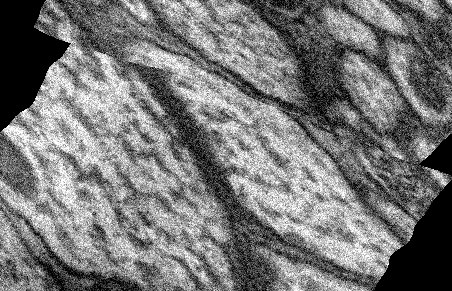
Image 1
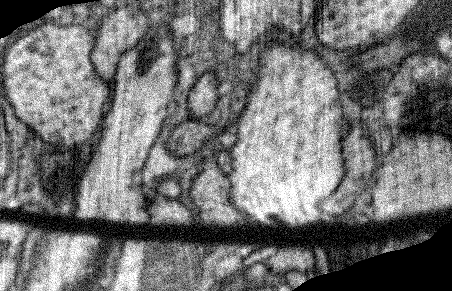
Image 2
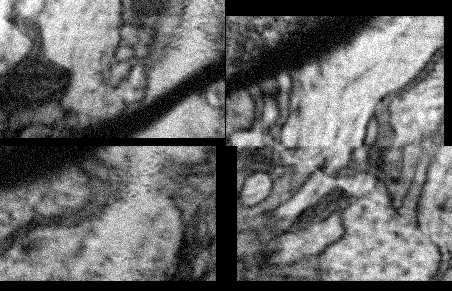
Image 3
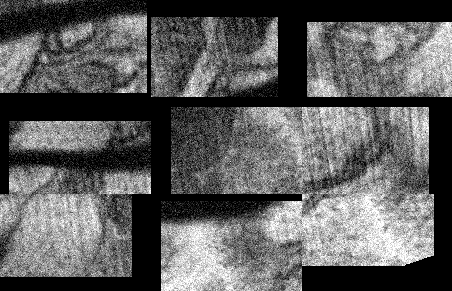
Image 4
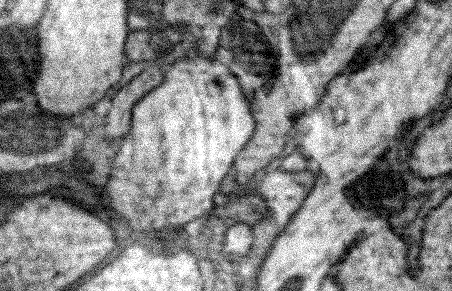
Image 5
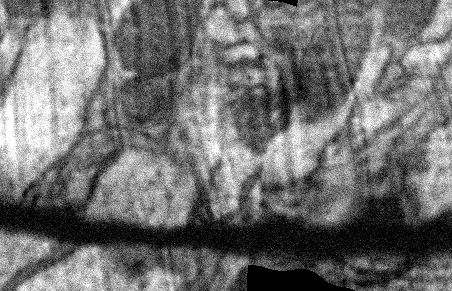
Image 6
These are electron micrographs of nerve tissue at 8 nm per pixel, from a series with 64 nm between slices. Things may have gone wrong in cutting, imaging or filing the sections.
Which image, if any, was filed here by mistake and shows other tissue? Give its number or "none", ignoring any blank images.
1

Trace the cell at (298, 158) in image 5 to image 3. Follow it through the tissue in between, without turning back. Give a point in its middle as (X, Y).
(271, 115)

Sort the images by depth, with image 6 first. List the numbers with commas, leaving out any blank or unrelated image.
6, 4, 2, 5, 3

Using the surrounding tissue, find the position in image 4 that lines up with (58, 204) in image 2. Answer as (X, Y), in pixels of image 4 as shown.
(247, 231)

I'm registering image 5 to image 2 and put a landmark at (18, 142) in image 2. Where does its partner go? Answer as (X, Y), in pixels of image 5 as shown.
(412, 229)

